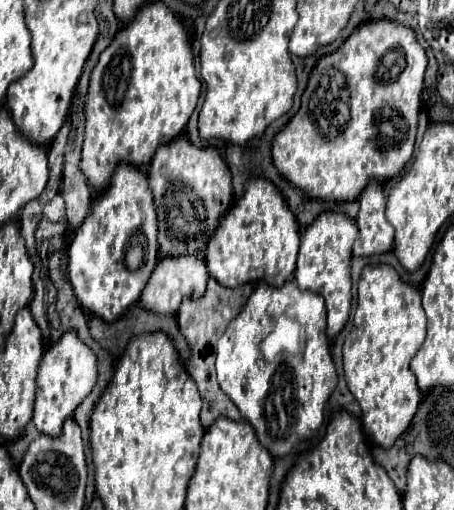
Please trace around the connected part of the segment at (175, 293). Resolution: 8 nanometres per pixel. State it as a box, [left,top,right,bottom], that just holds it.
[140,255,208,315]

